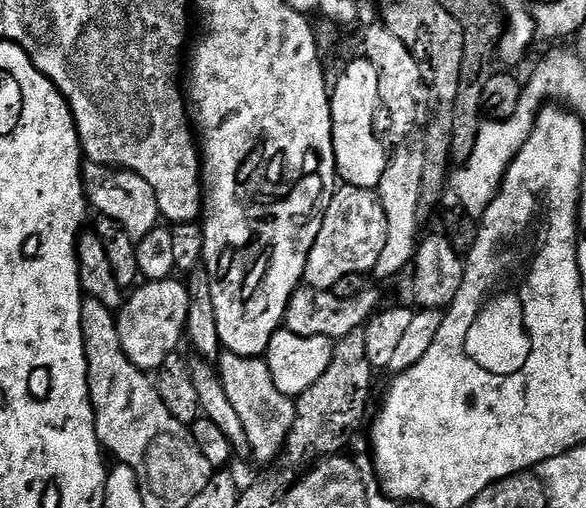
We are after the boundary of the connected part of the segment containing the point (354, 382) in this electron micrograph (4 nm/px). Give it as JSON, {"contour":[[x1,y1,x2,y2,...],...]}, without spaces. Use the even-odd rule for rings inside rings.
{"contour":[[365,329,354,330,349,336,338,339,333,360,329,368,325,368,321,380,294,399,296,419,288,432,282,461,306,467,320,456,342,455,367,414,367,405,371,402,371,374,373,367,365,356]]}

